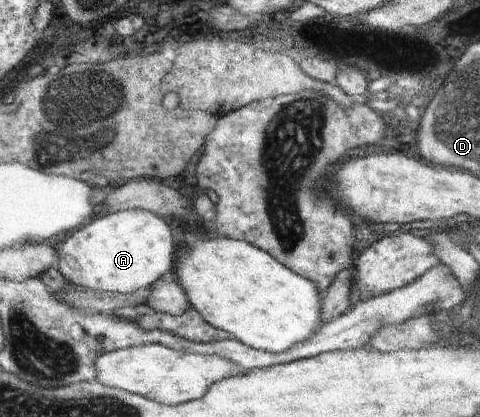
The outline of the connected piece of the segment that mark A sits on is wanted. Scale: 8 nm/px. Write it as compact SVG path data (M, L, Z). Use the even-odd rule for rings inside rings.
M126 209L107 212L95 217L77 233L70 233L67 241L59 247L59 261L55 267L67 282L92 292L123 292L132 294L140 289L148 289L160 277L171 271L176 256L177 240L172 224L154 214L140 209Z

